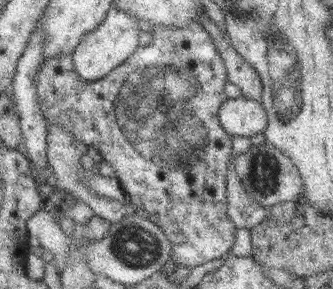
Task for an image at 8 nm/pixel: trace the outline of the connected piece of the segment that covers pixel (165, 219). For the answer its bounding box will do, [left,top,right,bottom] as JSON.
[36,21,237,267]

